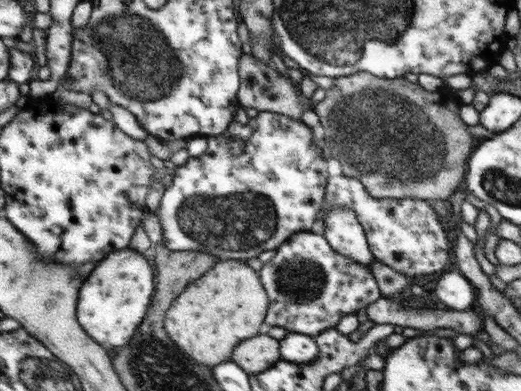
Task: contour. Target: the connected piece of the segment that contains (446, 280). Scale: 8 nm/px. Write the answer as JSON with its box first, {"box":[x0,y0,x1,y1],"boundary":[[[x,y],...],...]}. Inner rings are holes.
{"box":[433,272,475,311],"boundary":[[[443,272],[435,283],[433,293],[447,310],[464,311],[473,307],[475,289],[459,272]]]}

